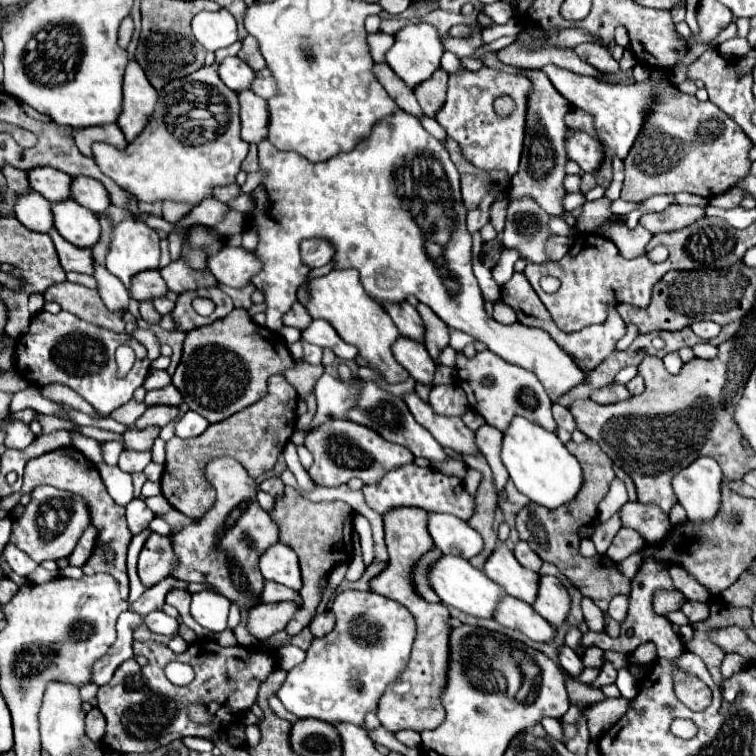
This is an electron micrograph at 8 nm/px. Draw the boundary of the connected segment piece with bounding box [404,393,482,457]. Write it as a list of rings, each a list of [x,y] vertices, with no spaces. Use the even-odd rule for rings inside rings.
[[[416,393],[404,395],[404,401],[406,401],[410,413],[414,415],[414,419],[422,427],[426,427],[442,447],[448,447],[454,453],[462,453],[462,455],[474,455],[474,457],[482,455],[482,451],[476,447],[474,431],[468,429],[460,417],[434,415],[432,407],[428,403],[420,401],[420,397]]]

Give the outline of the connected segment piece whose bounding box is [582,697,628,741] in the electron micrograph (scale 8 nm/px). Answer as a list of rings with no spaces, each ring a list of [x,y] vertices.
[[[604,699],[600,703],[594,703],[590,707],[582,707],[582,715],[586,717],[588,731],[592,741],[596,741],[600,735],[604,735],[628,709],[628,699]]]

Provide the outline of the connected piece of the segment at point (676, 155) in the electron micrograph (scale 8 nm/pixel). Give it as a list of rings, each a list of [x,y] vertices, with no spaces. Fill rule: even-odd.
[[[660,83],[658,91],[658,101],[626,157],[626,181],[620,199],[640,203],[652,195],[680,191],[712,199],[750,173],[750,139],[734,135],[742,129],[726,113],[710,101],[698,103],[696,97],[678,93],[670,85]]]

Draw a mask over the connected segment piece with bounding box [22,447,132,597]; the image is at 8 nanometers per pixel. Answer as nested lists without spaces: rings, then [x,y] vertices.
[[[64,447],[56,449],[50,453],[44,453],[24,467],[24,487],[22,493],[30,493],[38,485],[52,485],[56,489],[66,489],[72,493],[82,495],[88,501],[88,507],[92,511],[92,525],[98,529],[98,541],[92,557],[88,563],[82,567],[84,575],[94,575],[94,573],[108,573],[120,583],[120,593],[122,597],[128,597],[128,575],[126,575],[126,549],[130,545],[132,533],[124,521],[124,507],[114,503],[114,499],[108,495],[104,481],[96,469],[78,449],[74,447]]]

